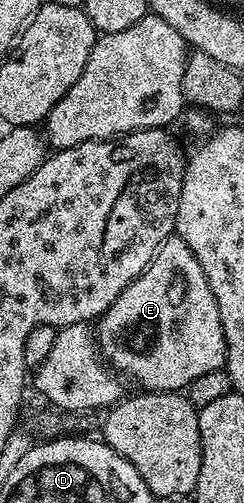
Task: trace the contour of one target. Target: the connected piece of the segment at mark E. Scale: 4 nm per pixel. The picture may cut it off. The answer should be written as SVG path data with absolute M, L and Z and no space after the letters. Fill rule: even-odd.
M174 234L160 246L150 266L133 283L125 286L125 290L121 290L117 302L109 306L98 324L97 344L102 359L120 377L128 376L136 380L140 389L149 392L186 390L193 378L209 374L209 370L223 368L227 362L227 343L221 326L221 314L217 310L213 290L209 290L205 270L201 270L201 262L197 262L193 250L189 250L183 239Z

